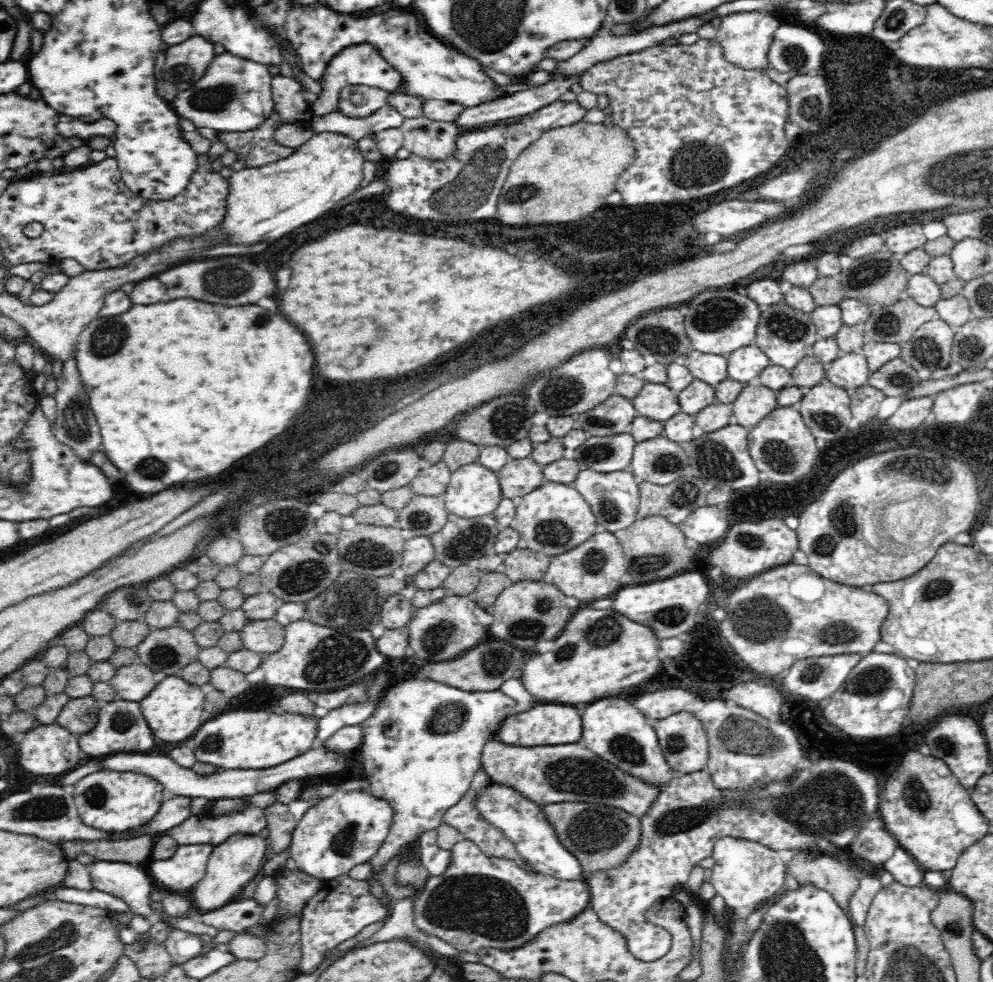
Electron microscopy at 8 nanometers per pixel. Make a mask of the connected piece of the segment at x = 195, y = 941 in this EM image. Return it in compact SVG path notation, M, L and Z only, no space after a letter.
M176 929L170 931L164 944L173 962L183 965L190 959L198 958L212 952L212 950L229 950L229 944L213 944L206 935L196 935Z

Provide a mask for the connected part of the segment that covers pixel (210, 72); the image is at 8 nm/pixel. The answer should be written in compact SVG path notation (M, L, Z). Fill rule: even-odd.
M225 52L212 60L200 80L187 90L179 91L170 105L178 117L194 123L197 129L212 128L224 132L254 130L272 115L272 79L266 65Z

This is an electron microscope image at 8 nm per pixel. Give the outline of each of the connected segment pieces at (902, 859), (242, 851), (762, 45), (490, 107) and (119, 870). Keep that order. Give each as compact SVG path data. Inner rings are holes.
M898 847L896 852L885 862L882 867L892 874L896 883L906 887L920 886L924 884L923 876L925 871L918 870L919 864L913 856L902 847Z
M238 832L238 834L228 836L222 844L213 845L206 874L191 891L197 909L207 913L232 902L234 896L258 874L267 844L266 839L260 835Z
M736 12L722 18L717 29L717 42L724 48L725 59L746 70L767 68L766 55L772 45L772 36L781 25L778 20L779 17L760 12Z
M554 77L545 84L529 87L511 95L502 95L482 104L466 107L454 124L464 130L496 123L505 119L522 117L558 101L568 91L572 83L578 83L578 77Z
M97 859L86 864L86 868L92 888L122 898L133 914L142 914L145 917L156 915L150 907L149 899L154 885L146 868L136 863Z

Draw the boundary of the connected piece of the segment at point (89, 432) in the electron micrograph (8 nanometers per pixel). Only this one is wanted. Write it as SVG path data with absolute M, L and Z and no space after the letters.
M75 357L68 358L68 360L63 362L62 370L56 382L57 389L54 395L57 402L57 418L50 430L62 444L67 444L70 448L73 448L78 457L84 457L84 461L91 461L92 452L101 450L102 439L100 428L98 428L98 423L96 422L96 415L92 414L92 410L88 406L87 390L81 383Z

